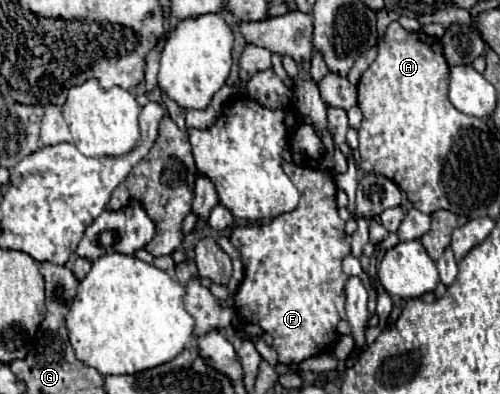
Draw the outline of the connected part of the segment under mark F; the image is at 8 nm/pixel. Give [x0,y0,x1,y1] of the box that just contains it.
[230,163,350,363]

